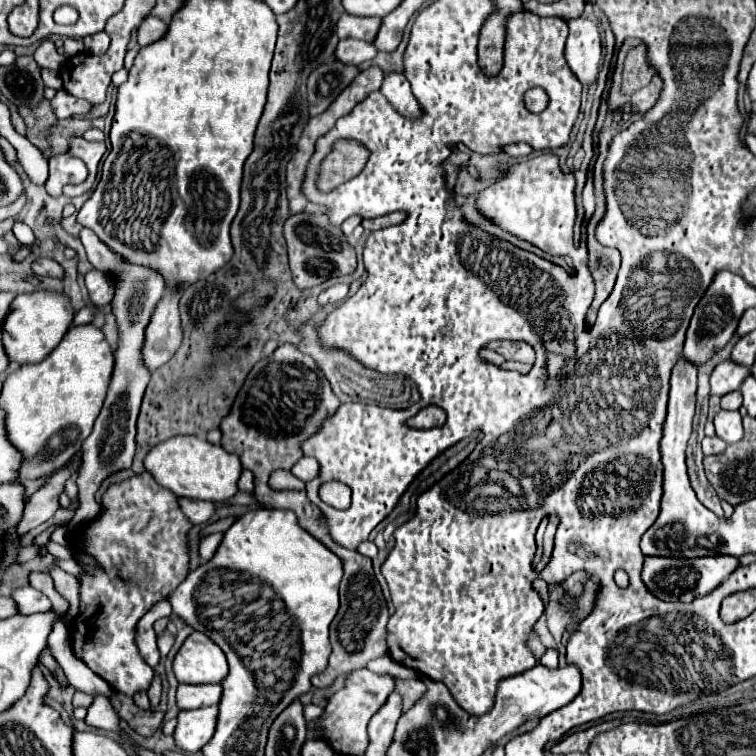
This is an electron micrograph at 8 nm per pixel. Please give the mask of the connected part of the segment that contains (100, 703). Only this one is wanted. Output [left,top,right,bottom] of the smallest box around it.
[85,698,119,730]

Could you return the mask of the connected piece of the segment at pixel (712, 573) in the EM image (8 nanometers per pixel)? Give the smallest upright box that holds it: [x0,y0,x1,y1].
[643,556,739,602]

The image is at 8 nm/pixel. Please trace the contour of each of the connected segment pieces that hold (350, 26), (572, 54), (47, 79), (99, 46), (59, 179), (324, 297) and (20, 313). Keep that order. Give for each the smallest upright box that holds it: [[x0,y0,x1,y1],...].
[[337,14,381,42],[565,18,603,86],[41,70,63,90],[83,32,109,54],[47,152,87,196],[319,284,349,306],[3,290,75,364]]

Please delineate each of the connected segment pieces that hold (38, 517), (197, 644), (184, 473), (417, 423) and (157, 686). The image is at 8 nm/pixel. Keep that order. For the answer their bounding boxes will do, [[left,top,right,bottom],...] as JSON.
[[17,466,77,536],[173,632,229,684],[145,436,241,502],[409,406,445,428],[147,674,161,708]]

